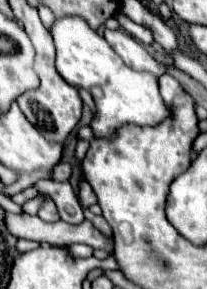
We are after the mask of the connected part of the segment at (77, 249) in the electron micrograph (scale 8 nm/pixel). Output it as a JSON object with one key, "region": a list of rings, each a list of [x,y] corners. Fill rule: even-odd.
{"region":[[[71,244],[71,246],[65,246],[65,248],[75,258],[89,258],[89,256],[93,256],[93,248],[87,246],[87,244]]]}

